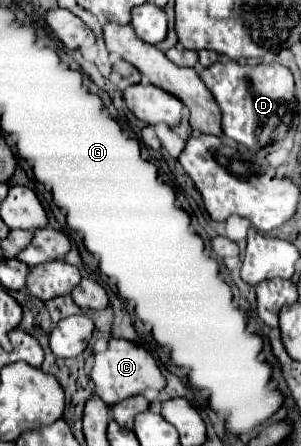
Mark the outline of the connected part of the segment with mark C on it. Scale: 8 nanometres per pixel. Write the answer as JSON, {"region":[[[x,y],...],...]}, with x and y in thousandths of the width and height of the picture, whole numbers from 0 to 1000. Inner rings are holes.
{"region":[[[365,758],[359,780],[312,798],[312,821],[306,821],[299,848],[319,861],[319,883],[359,910],[425,892],[425,888],[465,883],[485,870],[538,874],[551,865],[551,852],[518,816],[518,807],[498,798],[498,789],[485,789],[472,776],[458,776],[432,762],[412,762],[412,758]]]}

